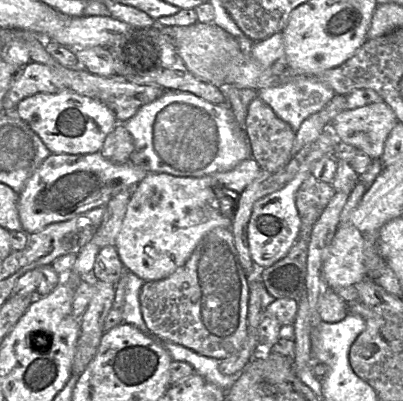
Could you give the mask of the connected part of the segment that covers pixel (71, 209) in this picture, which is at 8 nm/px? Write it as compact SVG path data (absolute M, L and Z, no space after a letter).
M99 152L84 155L51 153L36 169L18 194L22 231L32 234L49 224L62 222L96 207L104 206L125 188L133 188L148 172L138 166L113 163Z

